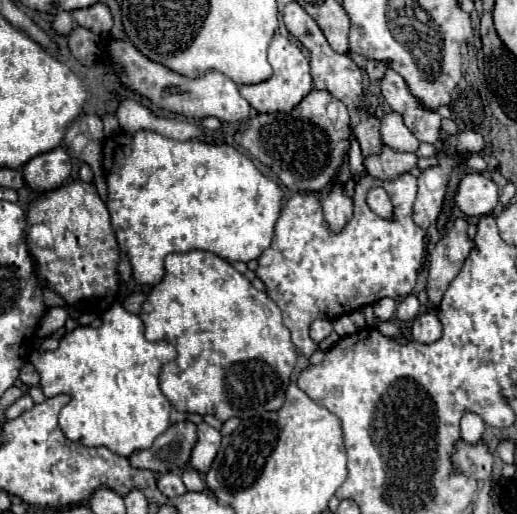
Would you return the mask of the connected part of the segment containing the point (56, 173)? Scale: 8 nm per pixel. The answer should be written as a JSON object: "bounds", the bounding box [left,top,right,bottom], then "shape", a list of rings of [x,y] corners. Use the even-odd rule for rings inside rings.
{"bounds":[23,146,71,190],"shape":[[[61,146],[31,158],[23,166],[23,178],[35,190],[59,188],[69,178],[69,174],[71,174],[71,160]]]}

